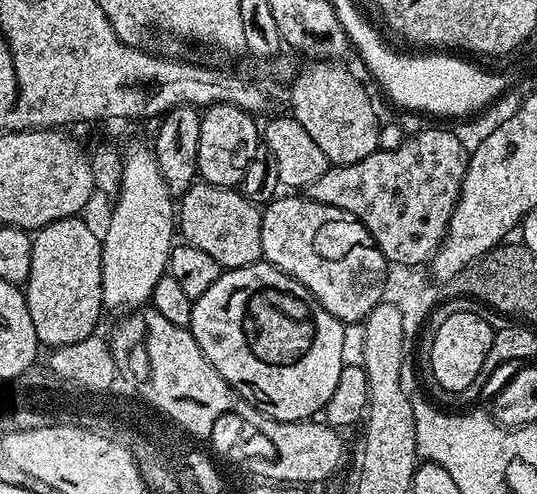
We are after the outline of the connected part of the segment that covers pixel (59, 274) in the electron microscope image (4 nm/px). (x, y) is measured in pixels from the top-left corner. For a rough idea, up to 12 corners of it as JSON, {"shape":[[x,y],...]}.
{"shape":[[74,216],[32,235],[25,303],[42,347],[98,329],[102,239]]}

